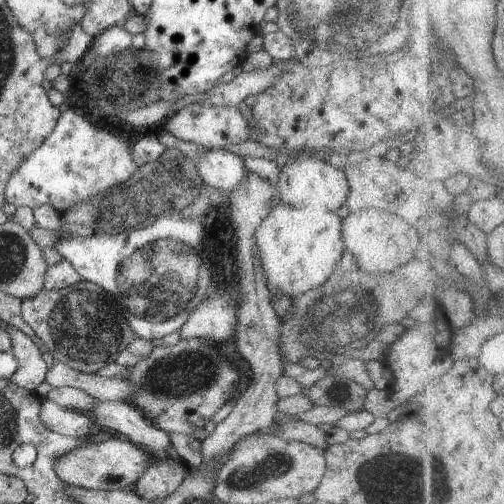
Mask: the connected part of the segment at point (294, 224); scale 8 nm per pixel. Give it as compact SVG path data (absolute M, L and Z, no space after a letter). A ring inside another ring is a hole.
M276 204L271 208L254 234L260 254L260 268L266 276L266 286L271 296L302 296L331 278L345 250L341 230L342 218L334 212L314 214L288 204Z

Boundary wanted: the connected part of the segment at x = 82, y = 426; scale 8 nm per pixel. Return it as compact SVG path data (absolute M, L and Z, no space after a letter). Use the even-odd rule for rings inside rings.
M42 382L34 390L42 398L40 419L48 430L74 438L84 438L97 431L98 427L89 413L84 414L71 408L62 408L55 402L50 402L46 398L50 390L52 386L48 382Z

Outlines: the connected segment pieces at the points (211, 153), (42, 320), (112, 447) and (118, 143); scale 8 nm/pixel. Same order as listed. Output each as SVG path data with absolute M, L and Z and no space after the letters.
M222 148L207 149L197 161L198 174L204 184L227 194L242 184L248 172L240 155Z
M82 279L60 290L42 288L34 296L22 299L21 315L56 359L86 374L115 362L120 352L136 338L114 296Z
M112 438L74 448L64 456L56 458L54 472L64 484L73 487L103 491L128 491L133 489L135 482L146 472L146 468L155 458L154 455L146 452L142 446L136 446L128 440L123 442Z
M68 108L59 116L52 134L34 152L30 152L20 162L20 166L12 172L9 183L4 189L4 201L14 204L16 207L27 206L28 208L50 204L56 211L64 210L66 212L66 210L70 210L73 201L100 194L100 192L128 180L136 172L139 166L134 162L129 146L130 144L123 137L98 128L95 119L84 116L83 110Z

